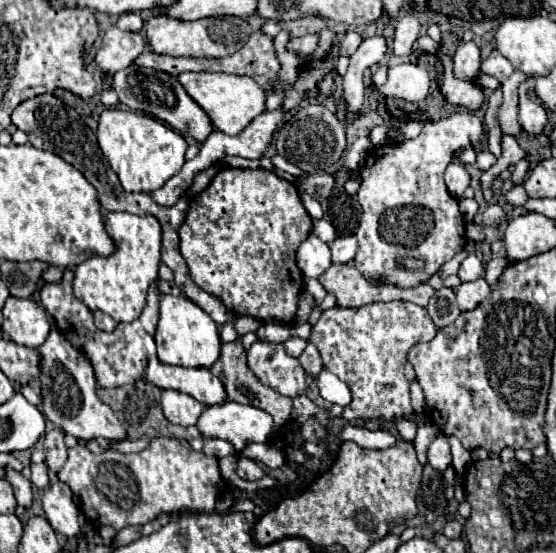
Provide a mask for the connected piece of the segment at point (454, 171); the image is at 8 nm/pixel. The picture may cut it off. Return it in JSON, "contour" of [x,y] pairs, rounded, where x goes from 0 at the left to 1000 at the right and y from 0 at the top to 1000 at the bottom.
{"contour":[[[815,291],[800,309],[800,335],[804,335],[808,349],[818,360],[829,360],[833,345],[844,338],[844,331],[847,331],[847,320],[844,320],[844,309],[836,306],[836,298],[826,291]]]}

